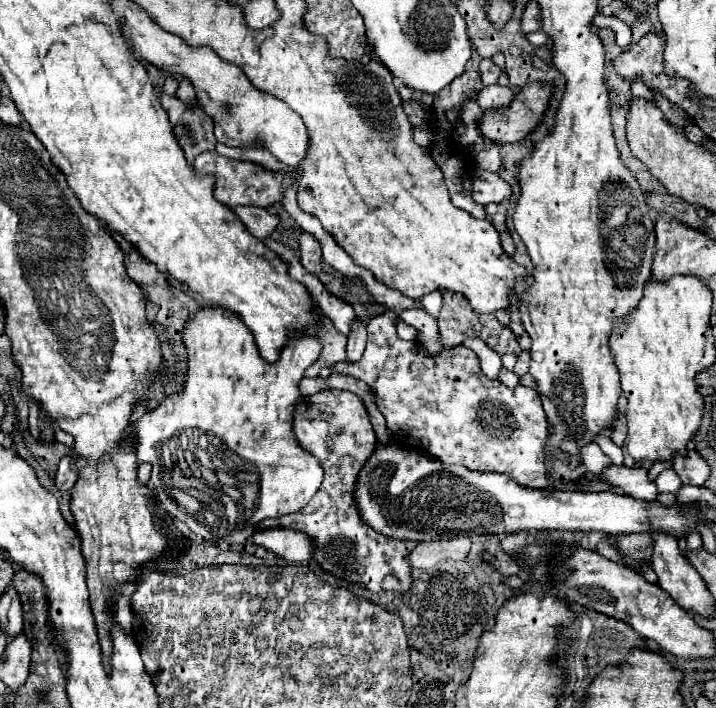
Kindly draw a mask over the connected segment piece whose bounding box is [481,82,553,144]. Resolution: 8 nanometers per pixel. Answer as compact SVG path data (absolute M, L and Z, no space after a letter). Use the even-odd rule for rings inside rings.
M543 82L525 84L509 104L505 114L485 112L481 120L483 138L505 144L525 140L543 120L551 100L553 86Z

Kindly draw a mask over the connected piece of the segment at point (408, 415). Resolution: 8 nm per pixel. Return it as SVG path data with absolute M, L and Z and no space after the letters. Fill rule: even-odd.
M387 310L383 316L375 316L367 322L367 348L363 358L355 364L339 362L331 372L348 374L363 380L375 396L379 412L387 420L387 428L393 432L397 444L405 448L415 448L427 452L441 460L443 464L461 464L477 472L497 472L507 474L521 486L527 486L537 476L547 474L543 444L547 440L547 420L539 400L539 394L533 388L515 386L507 388L499 380L491 380L481 372L479 356L469 348L455 346L443 350L441 354L429 354L419 342L405 342L397 336L395 320L397 312Z

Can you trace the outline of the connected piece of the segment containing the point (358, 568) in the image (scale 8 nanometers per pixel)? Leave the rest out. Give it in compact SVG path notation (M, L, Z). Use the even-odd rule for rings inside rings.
M329 390L329 404L309 404L309 408L305 408L305 418L319 418L319 422L297 420L295 436L299 444L319 460L325 470L325 480L307 508L277 520L263 520L259 528L293 528L305 532L315 546L311 560L323 572L347 580L349 584L357 584L371 592L409 592L413 582L409 552L419 542L395 540L375 532L363 522L353 498L357 474L377 448L377 438L363 402L351 392L339 390L337 394ZM309 410L317 410L317 414L309 416Z

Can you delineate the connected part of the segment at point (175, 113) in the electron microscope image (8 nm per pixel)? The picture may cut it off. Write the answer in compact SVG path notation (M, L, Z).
M159 90L159 100L169 114L173 132L177 134L189 164L193 164L195 156L199 156L201 152L215 150L217 140L209 116L203 116L199 108L195 108L193 112L187 110L187 106L181 100L177 100L177 96L169 96L163 90Z

